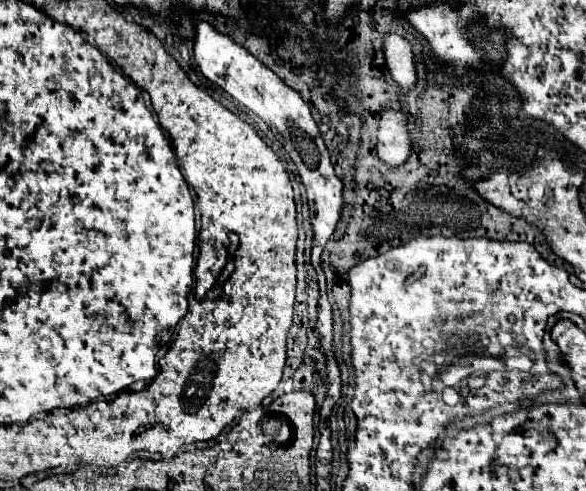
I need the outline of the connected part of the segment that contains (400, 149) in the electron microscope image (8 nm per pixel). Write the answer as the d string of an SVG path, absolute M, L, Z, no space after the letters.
M389 110L381 114L377 150L379 150L379 158L389 166L399 166L409 156L411 142L407 138L405 124L407 124L407 116L399 110Z

